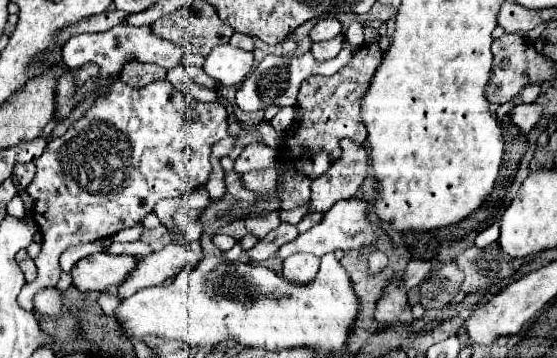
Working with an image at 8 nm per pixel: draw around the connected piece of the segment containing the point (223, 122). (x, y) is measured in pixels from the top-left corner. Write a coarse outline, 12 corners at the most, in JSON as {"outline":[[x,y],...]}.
{"outline":[[114,79],[52,139],[26,191],[44,249],[68,247],[204,187],[228,135],[218,101]]}

